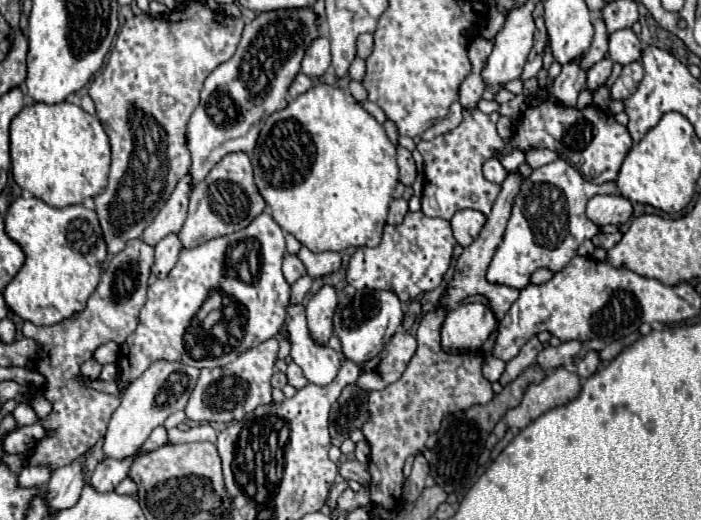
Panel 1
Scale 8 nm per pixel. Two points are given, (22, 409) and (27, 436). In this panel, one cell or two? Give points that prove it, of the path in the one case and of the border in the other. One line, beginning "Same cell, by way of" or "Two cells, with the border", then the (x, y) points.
Two cells, with the border (16, 429), (33, 425), (35, 422), (38, 421)

